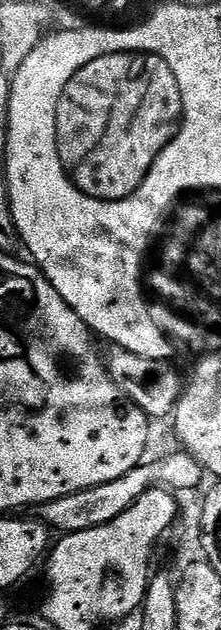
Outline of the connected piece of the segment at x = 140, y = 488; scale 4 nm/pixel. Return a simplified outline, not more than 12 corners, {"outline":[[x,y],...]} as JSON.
{"outline":[[175,450],[127,475],[49,501],[38,520],[64,535],[103,527],[148,489],[191,491],[205,472]]}

